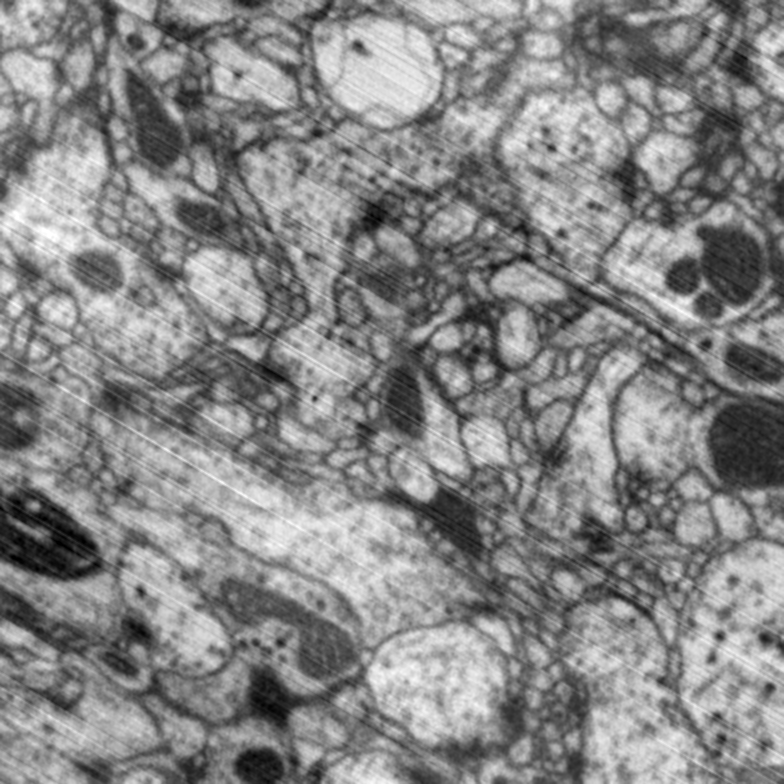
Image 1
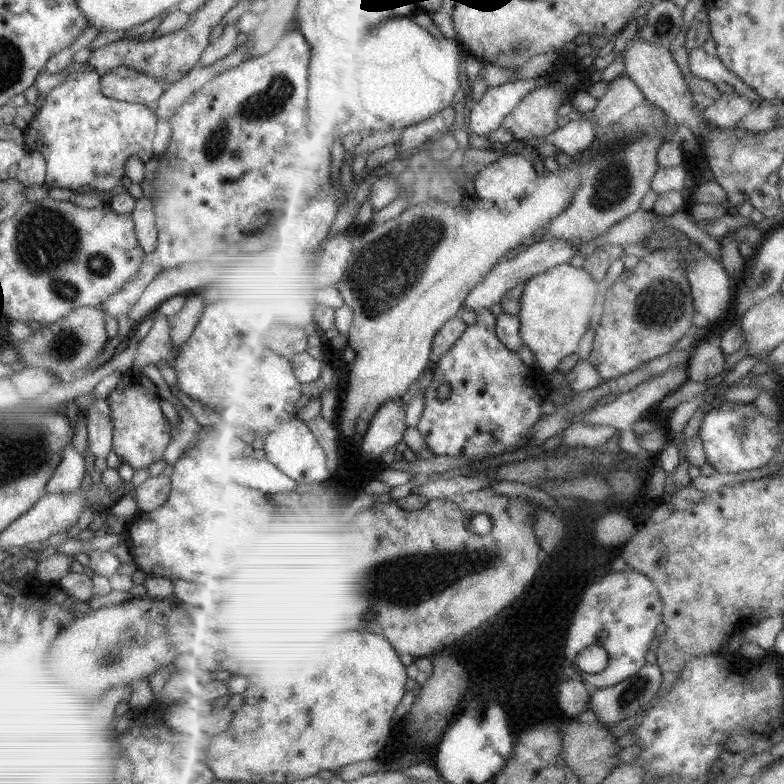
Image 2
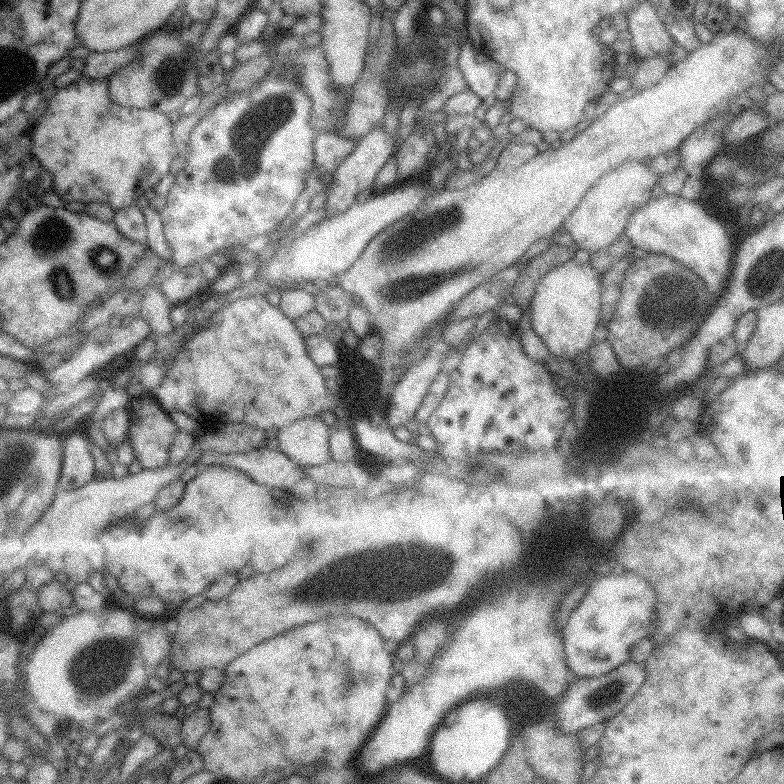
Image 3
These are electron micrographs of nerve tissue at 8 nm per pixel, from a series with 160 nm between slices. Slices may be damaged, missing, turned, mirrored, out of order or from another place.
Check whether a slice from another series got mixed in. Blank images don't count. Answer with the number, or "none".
none

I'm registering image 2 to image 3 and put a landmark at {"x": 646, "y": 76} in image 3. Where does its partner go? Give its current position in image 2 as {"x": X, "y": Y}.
{"x": 633, "y": 85}

